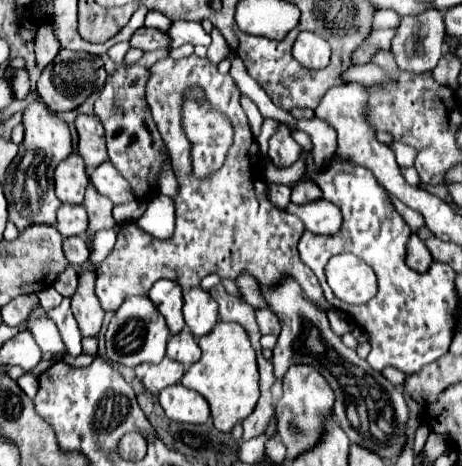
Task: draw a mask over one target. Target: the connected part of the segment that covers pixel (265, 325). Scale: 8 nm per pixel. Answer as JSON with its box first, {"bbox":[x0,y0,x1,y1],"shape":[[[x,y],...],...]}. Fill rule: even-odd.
{"bbox":[257,309,279,335],"shape":[[[259,309],[257,311],[257,323],[263,335],[273,333],[279,335],[279,317],[275,317],[275,313],[271,313],[269,309]]]}

